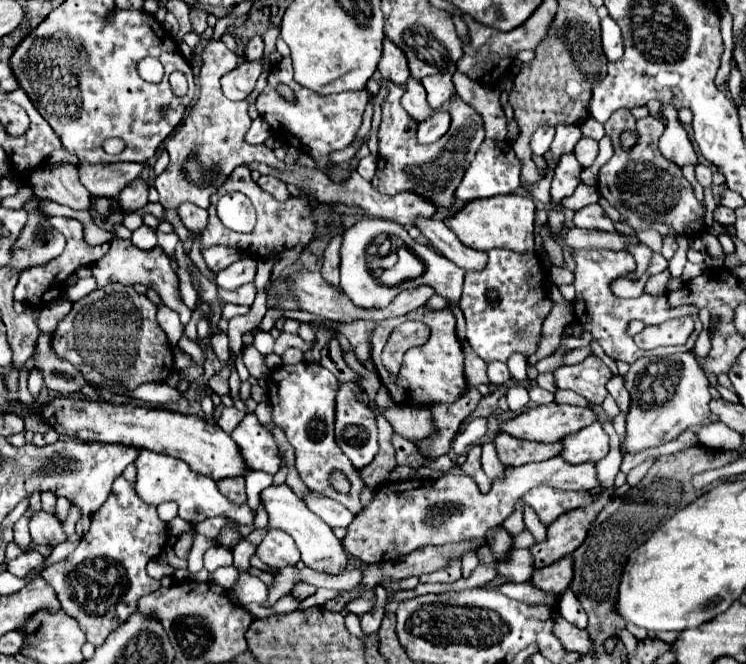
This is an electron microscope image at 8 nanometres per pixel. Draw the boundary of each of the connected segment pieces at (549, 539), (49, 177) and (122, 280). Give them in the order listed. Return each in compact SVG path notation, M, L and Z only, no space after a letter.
M614 489L596 493L594 501L588 507L572 509L572 511L560 515L560 519L556 519L548 527L546 539L542 543L534 543L530 547L530 553L534 557L534 567L536 569L546 567L546 565L570 555L572 551L576 551L582 545L590 523L596 519L600 509L610 501L612 491Z
M66 163L58 169L42 167L28 179L32 191L40 199L52 199L60 205L68 205L74 211L90 211L92 195L78 181L74 165Z
M112 239L112 247L110 251L92 267L92 275L96 279L98 289L102 289L102 285L112 285L112 283L120 283L120 285L134 285L134 283L144 283L146 287L154 289L162 303L166 307L170 307L172 311L176 311L180 315L182 325L186 325L192 317L192 311L184 305L182 295L180 295L180 287L178 287L178 277L174 273L174 269L170 267L170 259L166 257L166 253L160 247L154 247L150 251L142 251L138 247L134 247L128 239Z

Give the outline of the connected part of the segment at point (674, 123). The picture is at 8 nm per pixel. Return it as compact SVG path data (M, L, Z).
M662 105L662 113L666 115L668 123L664 135L660 137L660 153L680 167L688 163L696 165L696 151L690 143L686 129L678 119L678 111L672 105Z

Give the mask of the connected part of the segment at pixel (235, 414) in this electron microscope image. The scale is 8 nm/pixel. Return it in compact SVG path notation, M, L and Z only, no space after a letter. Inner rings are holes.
M224 407L220 419L218 419L218 425L226 431L226 433L232 433L234 427L244 419L244 413L238 411L236 407Z

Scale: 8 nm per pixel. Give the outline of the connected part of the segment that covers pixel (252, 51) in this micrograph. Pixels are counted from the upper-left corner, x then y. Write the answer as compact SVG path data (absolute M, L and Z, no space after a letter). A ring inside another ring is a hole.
M254 35L254 37L250 39L244 55L246 55L250 61L256 61L256 59L262 57L262 51L264 51L264 41L262 41L260 35Z

